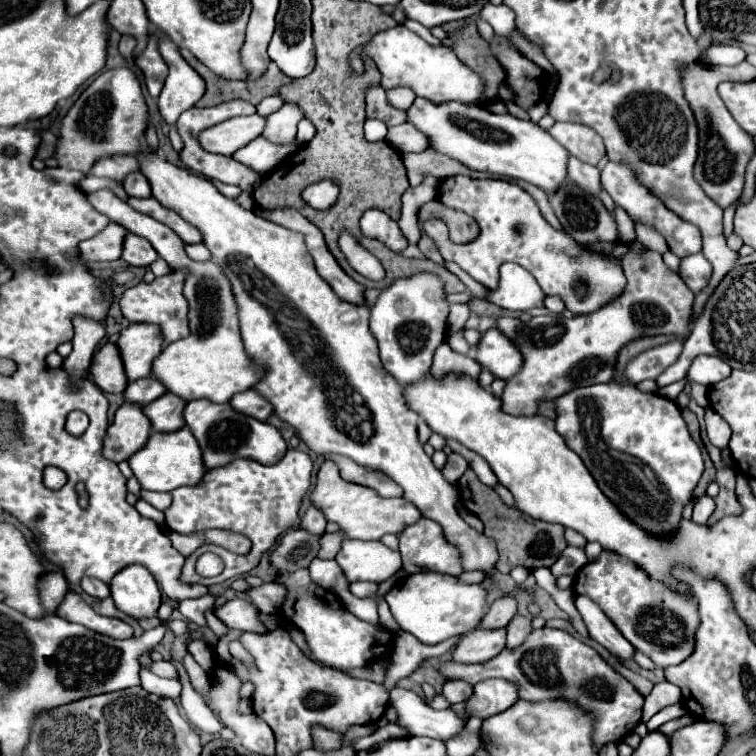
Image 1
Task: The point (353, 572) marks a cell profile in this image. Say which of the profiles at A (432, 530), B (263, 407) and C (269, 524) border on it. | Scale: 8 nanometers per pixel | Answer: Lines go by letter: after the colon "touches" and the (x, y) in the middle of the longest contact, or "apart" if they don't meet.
A: touches (401, 559)
B: apart
C: apart

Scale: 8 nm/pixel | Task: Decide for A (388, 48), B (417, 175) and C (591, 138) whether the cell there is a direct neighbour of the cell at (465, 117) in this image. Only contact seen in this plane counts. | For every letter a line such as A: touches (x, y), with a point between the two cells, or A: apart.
A: touches (443, 101)
B: touches (450, 157)
C: touches (558, 143)

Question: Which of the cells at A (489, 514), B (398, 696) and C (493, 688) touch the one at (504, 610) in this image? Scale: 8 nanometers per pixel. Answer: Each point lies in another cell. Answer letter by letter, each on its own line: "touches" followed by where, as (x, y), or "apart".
A: apart
B: apart
C: apart

